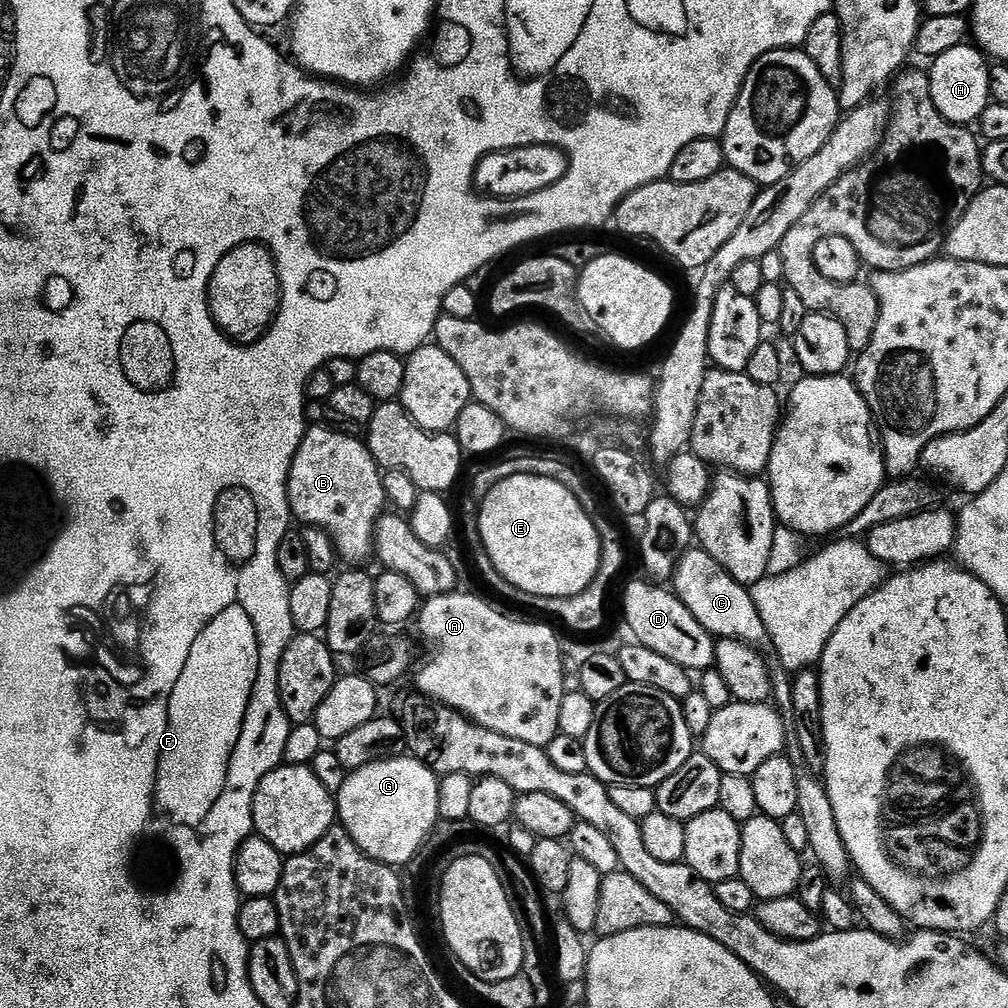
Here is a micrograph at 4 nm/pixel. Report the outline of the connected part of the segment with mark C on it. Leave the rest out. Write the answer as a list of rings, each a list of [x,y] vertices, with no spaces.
[[[696,546],[681,555],[676,563],[674,591],[686,610],[690,610],[690,614],[694,614],[694,618],[698,618],[700,625],[714,638],[740,640],[743,644],[753,646],[763,645],[767,641],[766,626],[762,626],[762,618],[754,606],[751,591],[738,583],[703,548]]]

